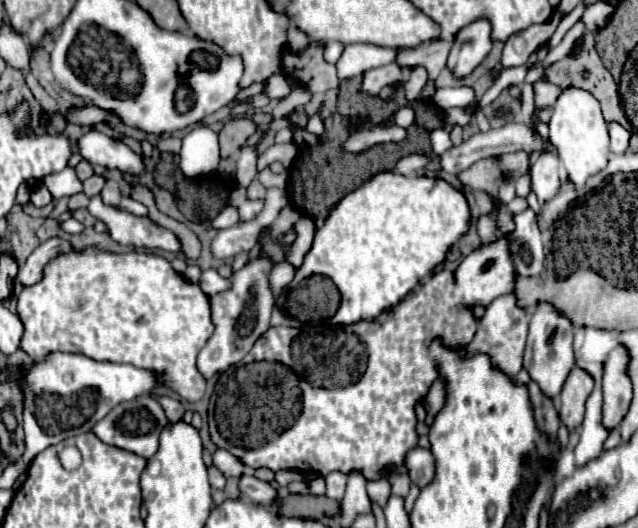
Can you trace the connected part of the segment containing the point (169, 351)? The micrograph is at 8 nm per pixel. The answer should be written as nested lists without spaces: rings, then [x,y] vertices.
[[[89,247],[81,253],[77,251],[71,251],[69,255],[59,255],[57,259],[53,259],[47,267],[45,267],[45,277],[41,283],[33,285],[33,287],[23,287],[19,299],[17,299],[17,311],[19,311],[19,319],[23,321],[25,325],[25,335],[23,335],[23,341],[21,341],[21,349],[35,361],[41,361],[43,357],[55,353],[55,351],[61,351],[61,353],[79,353],[79,355],[85,355],[89,359],[95,359],[95,361],[111,361],[111,363],[129,363],[129,365],[135,365],[139,369],[147,369],[155,375],[157,383],[161,387],[167,387],[171,391],[175,391],[177,395],[181,395],[185,401],[199,401],[205,393],[205,379],[199,375],[197,371],[197,353],[203,349],[203,345],[207,343],[207,339],[211,337],[213,333],[213,323],[211,323],[211,307],[209,307],[209,297],[199,289],[199,285],[193,285],[193,283],[187,283],[181,275],[177,275],[171,267],[169,261],[165,261],[163,257],[159,255],[153,255],[153,253],[139,253],[139,251],[131,251],[131,253],[123,253],[123,255],[117,255],[117,253],[103,253],[95,247]]]

